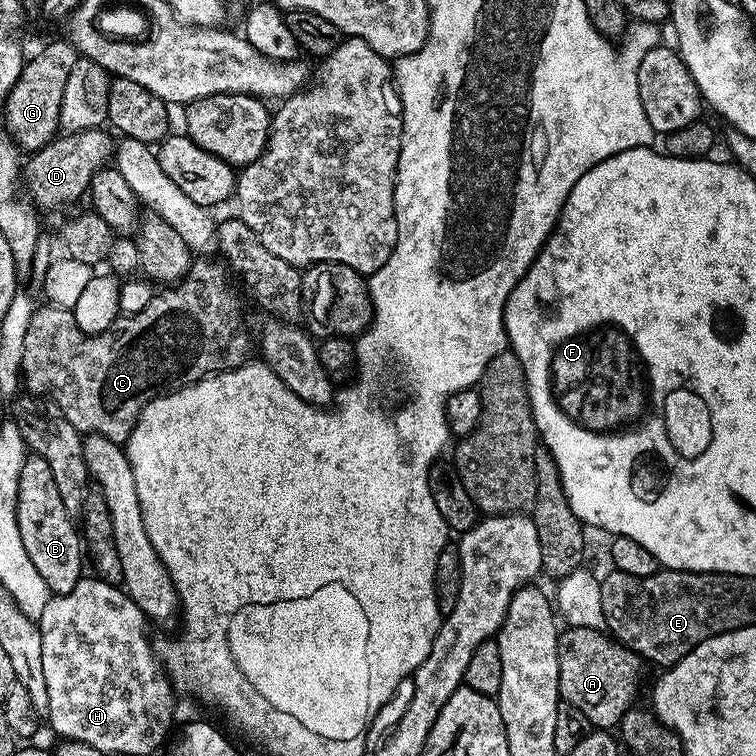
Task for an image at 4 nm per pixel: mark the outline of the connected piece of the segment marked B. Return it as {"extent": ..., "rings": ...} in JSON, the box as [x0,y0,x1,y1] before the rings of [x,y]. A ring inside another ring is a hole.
{"extent":[16,454,86,596],"rings":[[[28,454],[22,466],[18,480],[18,502],[16,503],[18,534],[22,534],[22,546],[26,546],[26,555],[34,562],[34,570],[42,582],[46,582],[52,596],[70,594],[74,586],[82,579],[83,568],[86,568],[86,556],[82,551],[82,536],[68,515],[66,506],[62,506],[62,497],[58,494],[58,485],[46,458]]]}

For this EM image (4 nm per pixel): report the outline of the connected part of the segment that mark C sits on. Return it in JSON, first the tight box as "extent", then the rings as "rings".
{"extent":[21,259,250,445],"rings":[[[197,259],[195,263],[193,263],[192,267],[189,268],[187,276],[184,277],[183,280],[179,281],[175,286],[168,286],[165,287],[163,290],[157,291],[155,295],[152,297],[152,301],[147,304],[145,308],[142,310],[138,310],[137,312],[133,312],[131,314],[121,314],[117,316],[114,323],[111,324],[111,326],[106,329],[104,332],[98,333],[96,336],[86,336],[83,332],[81,332],[80,327],[76,325],[74,322],[74,314],[72,313],[71,308],[60,308],[57,306],[57,304],[53,304],[51,302],[45,303],[45,308],[42,308],[42,306],[37,307],[35,309],[35,315],[30,318],[30,326],[27,327],[25,341],[23,343],[23,351],[22,351],[22,360],[21,360],[21,373],[22,373],[22,380],[23,383],[28,388],[27,391],[32,394],[39,394],[41,397],[47,398],[52,401],[53,404],[58,405],[60,408],[60,415],[65,416],[65,418],[72,423],[75,428],[77,428],[80,433],[82,434],[91,434],[94,436],[101,436],[102,438],[108,438],[110,442],[114,442],[118,445],[123,445],[125,441],[128,439],[128,435],[132,433],[134,430],[134,426],[136,425],[136,419],[140,416],[140,411],[147,406],[148,403],[152,401],[152,399],[157,396],[158,392],[157,390],[175,390],[177,388],[183,388],[186,384],[196,384],[200,380],[203,380],[206,376],[211,376],[218,372],[229,372],[231,368],[241,368],[242,365],[249,363],[250,356],[248,356],[248,336],[246,333],[244,333],[244,324],[242,321],[240,321],[240,304],[238,301],[235,300],[234,297],[232,297],[232,292],[230,289],[228,289],[228,284],[226,281],[224,281],[224,272],[222,269],[219,268],[216,264],[211,264],[208,260],[200,260]]]}

